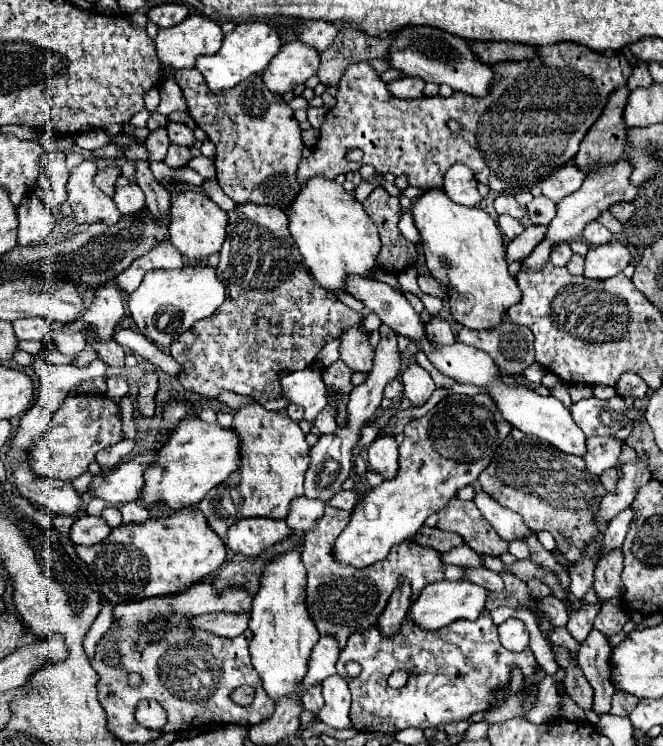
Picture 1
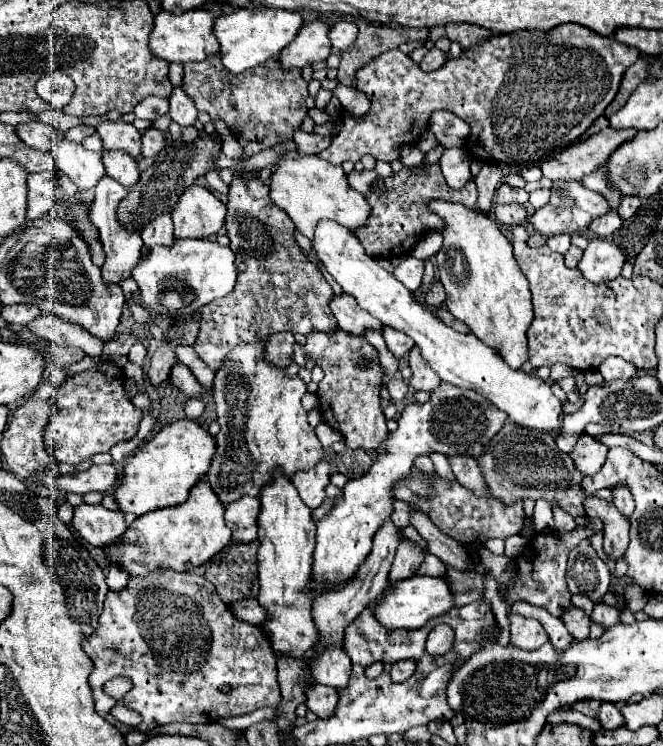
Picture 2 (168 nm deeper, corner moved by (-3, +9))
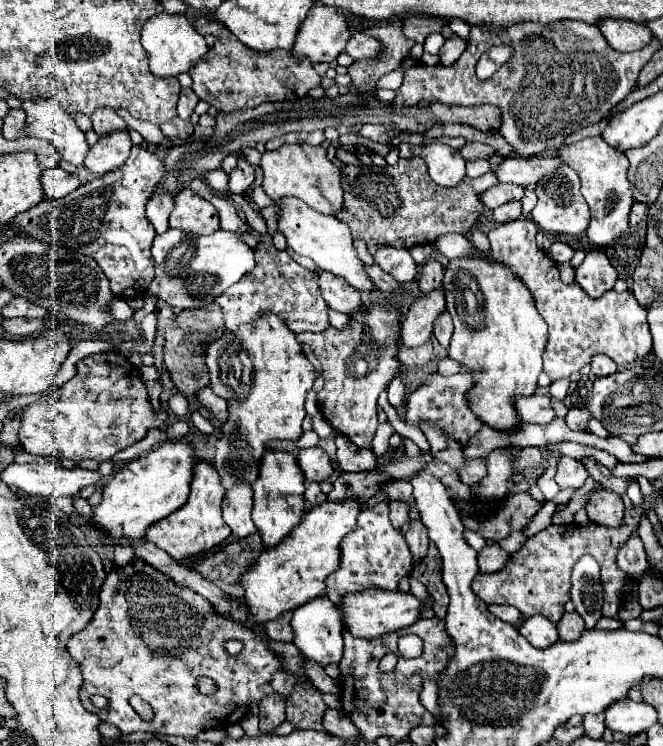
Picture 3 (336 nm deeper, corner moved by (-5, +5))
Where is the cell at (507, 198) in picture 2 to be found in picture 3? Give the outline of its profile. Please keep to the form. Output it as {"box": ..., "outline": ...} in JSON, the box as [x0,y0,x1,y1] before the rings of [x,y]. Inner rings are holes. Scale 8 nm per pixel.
{"box":[481,183,523,209],"outline":[[[499,183],[491,189],[487,189],[485,193],[481,193],[481,201],[485,207],[495,209],[499,205],[505,205],[507,201],[521,201],[523,199],[523,187],[519,185],[509,185],[509,183]]]}

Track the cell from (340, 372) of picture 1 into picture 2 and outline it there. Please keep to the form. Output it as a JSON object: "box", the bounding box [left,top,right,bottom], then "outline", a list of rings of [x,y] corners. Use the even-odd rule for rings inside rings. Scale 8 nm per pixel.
{"box":[305,329,389,449],"outline":[[[335,329],[335,333],[309,333],[305,353],[325,371],[325,377],[317,389],[323,421],[345,437],[349,449],[377,449],[389,435],[379,403],[383,371],[377,349],[361,337],[351,337],[349,333]]]}

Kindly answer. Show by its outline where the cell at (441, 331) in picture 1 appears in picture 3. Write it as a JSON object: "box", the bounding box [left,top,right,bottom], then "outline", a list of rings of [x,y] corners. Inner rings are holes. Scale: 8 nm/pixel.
{"box":[419,261,443,295],"outline":[[[429,261],[421,267],[421,277],[419,277],[419,287],[427,295],[435,289],[441,289],[443,285],[443,265],[439,261]]]}

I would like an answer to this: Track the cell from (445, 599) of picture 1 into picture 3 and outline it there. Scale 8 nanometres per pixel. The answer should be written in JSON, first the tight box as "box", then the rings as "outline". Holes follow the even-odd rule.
{"box":[341,589,433,639],"outline":[[[365,589],[357,593],[349,593],[343,597],[341,613],[347,623],[347,629],[365,639],[375,639],[385,633],[393,633],[397,629],[407,629],[421,619],[423,607],[433,607],[433,599],[427,597],[425,601],[417,599],[411,591],[385,591],[385,589]]]}

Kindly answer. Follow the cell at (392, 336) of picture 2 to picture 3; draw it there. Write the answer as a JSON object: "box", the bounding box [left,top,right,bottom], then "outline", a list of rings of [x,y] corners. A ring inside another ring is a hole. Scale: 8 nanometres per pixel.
{"box":[399,291,445,349],"outline":[[[443,291],[429,293],[429,295],[423,295],[423,297],[415,299],[415,303],[409,307],[409,313],[403,321],[399,343],[403,347],[415,349],[415,347],[421,347],[427,341],[431,341],[433,321],[441,315],[443,309],[445,309]]]}

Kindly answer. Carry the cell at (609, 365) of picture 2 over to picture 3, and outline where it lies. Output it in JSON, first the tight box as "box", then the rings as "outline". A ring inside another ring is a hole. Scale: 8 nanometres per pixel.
{"box":[591,355,617,377],"outline":[[[597,355],[591,361],[591,371],[595,377],[609,377],[609,375],[617,373],[617,363],[605,355]]]}

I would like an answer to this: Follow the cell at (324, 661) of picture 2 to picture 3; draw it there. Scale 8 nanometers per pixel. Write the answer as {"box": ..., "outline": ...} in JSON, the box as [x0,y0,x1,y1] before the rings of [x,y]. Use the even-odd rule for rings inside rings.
{"box":[291,597,343,667],"outline":[[[319,597],[313,599],[305,605],[301,605],[301,609],[295,609],[293,619],[291,619],[291,627],[295,633],[293,643],[297,645],[297,649],[309,659],[319,663],[321,667],[327,667],[329,663],[339,663],[343,657],[343,621],[341,621],[341,611],[327,599],[327,597]]]}

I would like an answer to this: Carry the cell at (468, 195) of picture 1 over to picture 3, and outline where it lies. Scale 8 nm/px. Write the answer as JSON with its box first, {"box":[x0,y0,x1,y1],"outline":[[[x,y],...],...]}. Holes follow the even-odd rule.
{"box":[421,143,465,187],"outline":[[[441,143],[425,145],[421,157],[429,167],[429,175],[441,187],[455,187],[465,177],[465,159],[457,149]],[[427,147],[427,151],[425,151]]]}

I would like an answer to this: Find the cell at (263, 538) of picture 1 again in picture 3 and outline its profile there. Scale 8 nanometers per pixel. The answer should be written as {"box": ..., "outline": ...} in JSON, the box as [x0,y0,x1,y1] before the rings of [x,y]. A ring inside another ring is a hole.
{"box":[223,485,257,539],"outline":[[[235,485],[233,489],[227,489],[223,497],[223,519],[231,527],[235,537],[245,539],[257,531],[251,519],[251,511],[253,493],[249,485]]]}

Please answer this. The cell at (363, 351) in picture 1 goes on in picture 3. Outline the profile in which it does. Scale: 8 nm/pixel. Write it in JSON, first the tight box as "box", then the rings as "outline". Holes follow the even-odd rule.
{"box":[319,271,363,315],"outline":[[[325,271],[319,273],[319,287],[321,287],[323,299],[327,301],[329,309],[333,311],[355,315],[357,309],[363,305],[361,295],[355,293],[355,289],[349,289],[345,281],[341,281],[339,277],[333,277],[331,273],[325,273]]]}

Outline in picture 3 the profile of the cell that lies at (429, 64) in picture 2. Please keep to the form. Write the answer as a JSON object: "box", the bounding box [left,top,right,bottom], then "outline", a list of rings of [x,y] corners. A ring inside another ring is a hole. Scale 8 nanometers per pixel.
{"box":[439,35,467,67],"outline":[[[457,35],[453,39],[447,39],[439,51],[439,65],[443,65],[443,67],[453,65],[459,59],[459,55],[465,51],[465,47],[467,47],[467,43],[461,41]]]}

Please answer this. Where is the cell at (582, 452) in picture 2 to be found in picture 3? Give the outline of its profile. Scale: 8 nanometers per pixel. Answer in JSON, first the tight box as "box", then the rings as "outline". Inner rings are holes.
{"box":[555,457,589,487],"outline":[[[563,457],[555,475],[559,487],[581,487],[589,479],[589,471],[581,459]]]}

